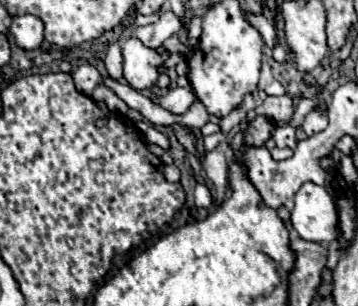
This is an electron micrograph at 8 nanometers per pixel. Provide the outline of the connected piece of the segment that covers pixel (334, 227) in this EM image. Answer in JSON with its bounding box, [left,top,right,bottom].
[292,183,340,243]

